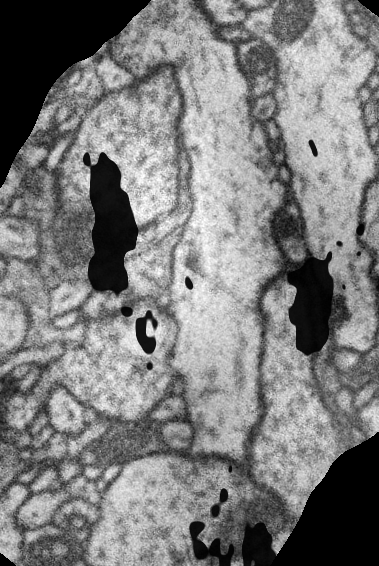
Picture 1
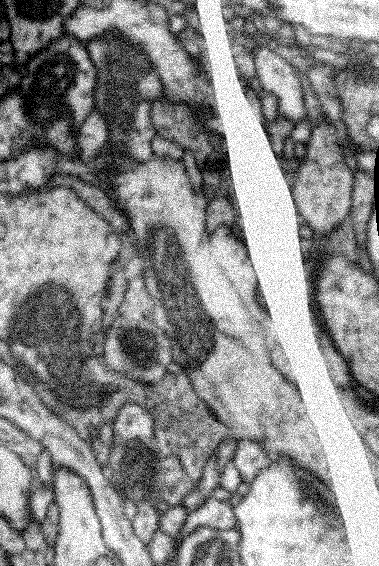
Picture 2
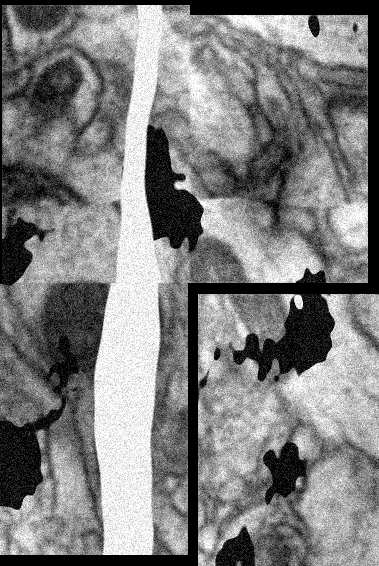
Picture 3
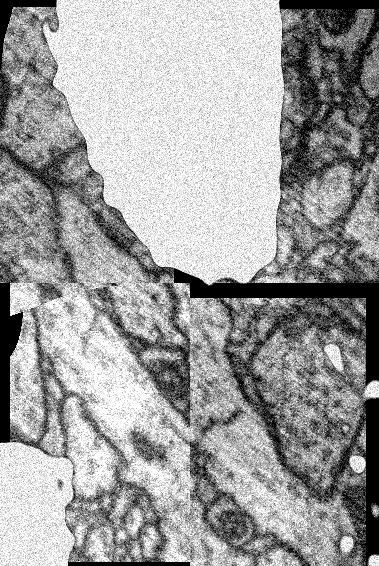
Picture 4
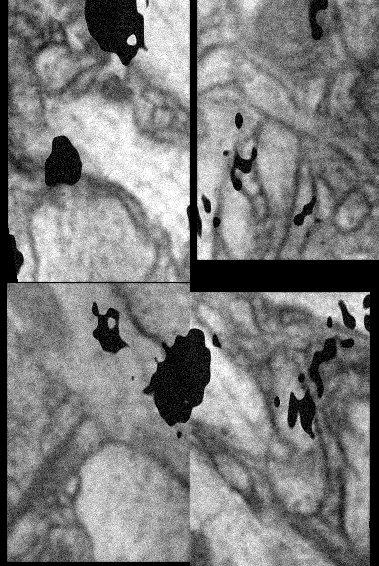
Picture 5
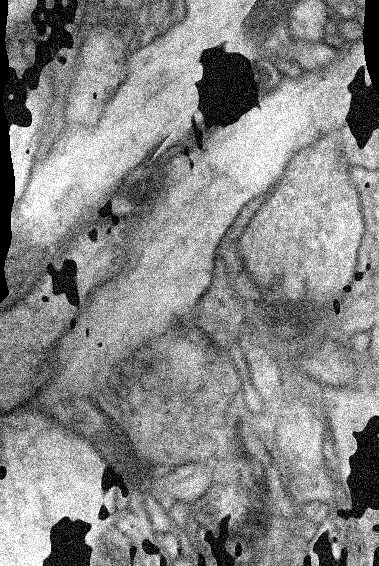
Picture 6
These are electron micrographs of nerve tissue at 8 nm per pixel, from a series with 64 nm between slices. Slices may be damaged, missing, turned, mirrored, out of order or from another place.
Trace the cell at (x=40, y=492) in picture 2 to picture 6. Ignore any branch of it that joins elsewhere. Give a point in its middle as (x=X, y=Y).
(x=302, y=489)

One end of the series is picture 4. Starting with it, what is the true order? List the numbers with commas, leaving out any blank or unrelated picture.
4, 6, 1, 5, 3, 2

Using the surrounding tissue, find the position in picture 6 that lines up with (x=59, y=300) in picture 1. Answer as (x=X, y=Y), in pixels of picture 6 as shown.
(x=270, y=391)

